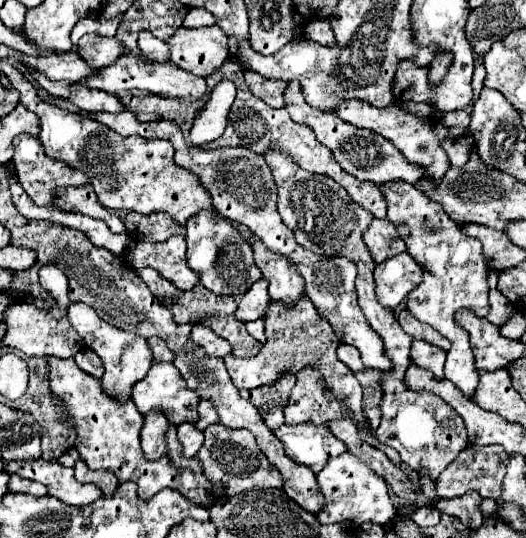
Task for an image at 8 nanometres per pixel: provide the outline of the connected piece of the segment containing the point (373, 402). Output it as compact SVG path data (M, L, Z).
M365 369L355 373L357 381L363 387L363 413L367 415L373 431L379 427L381 421L381 409L379 409L379 401L383 397L383 389L381 389L381 381L379 381L379 371L375 369Z

